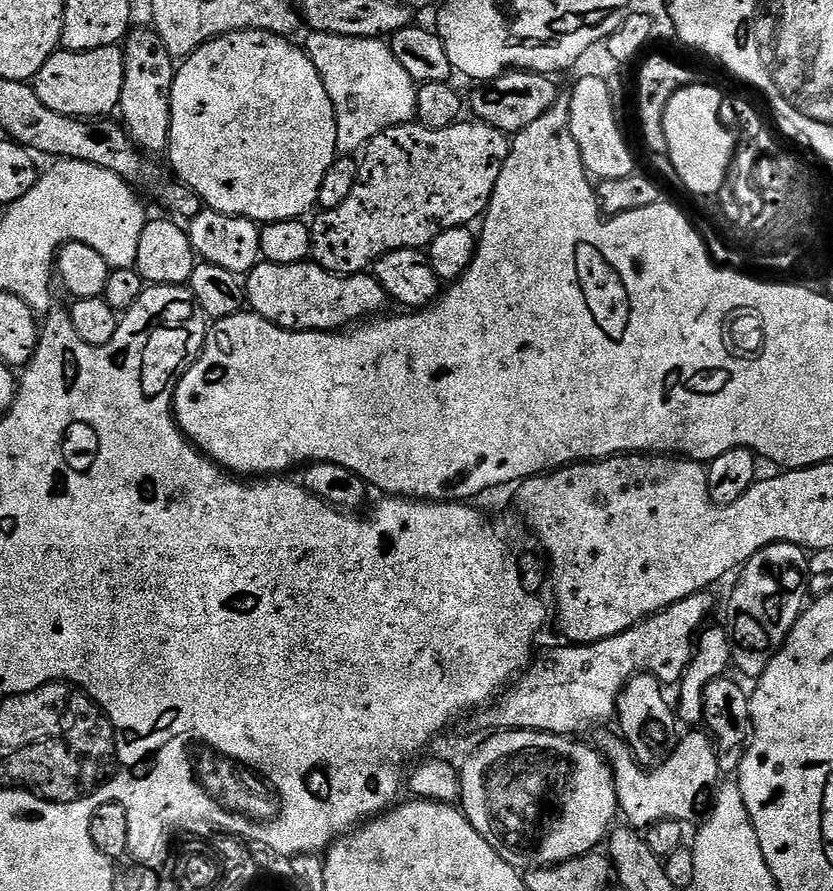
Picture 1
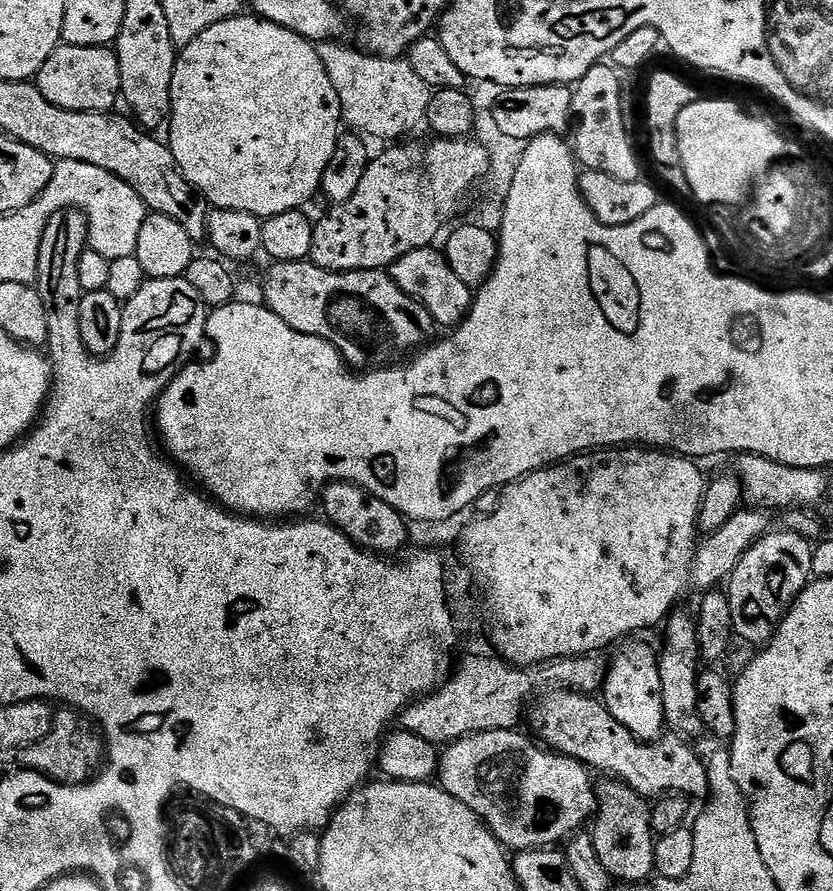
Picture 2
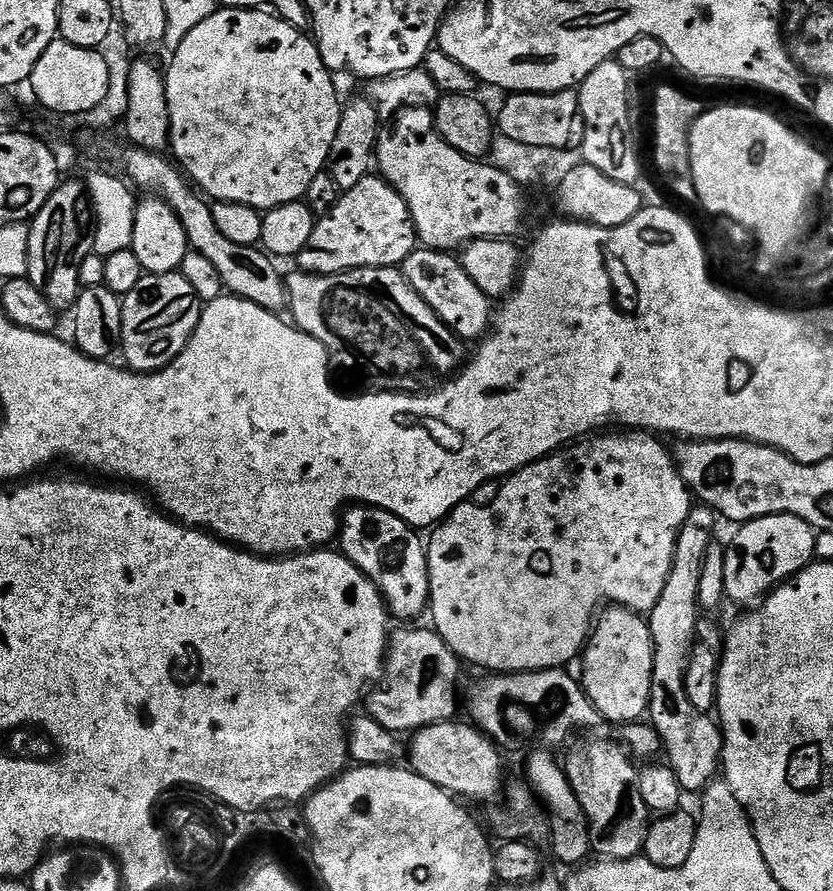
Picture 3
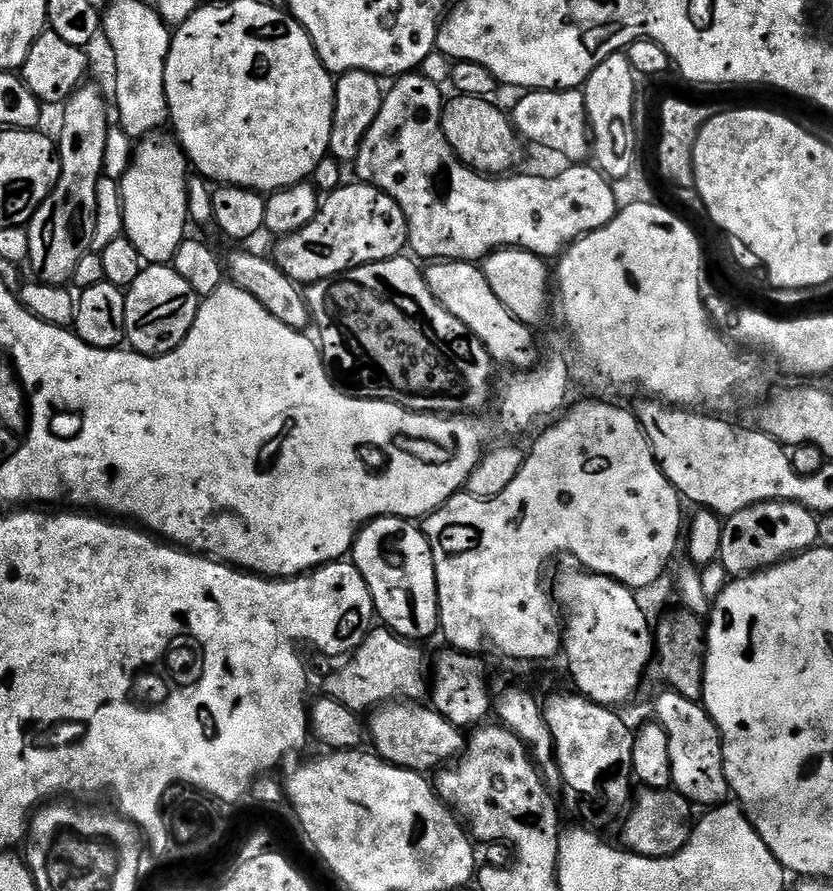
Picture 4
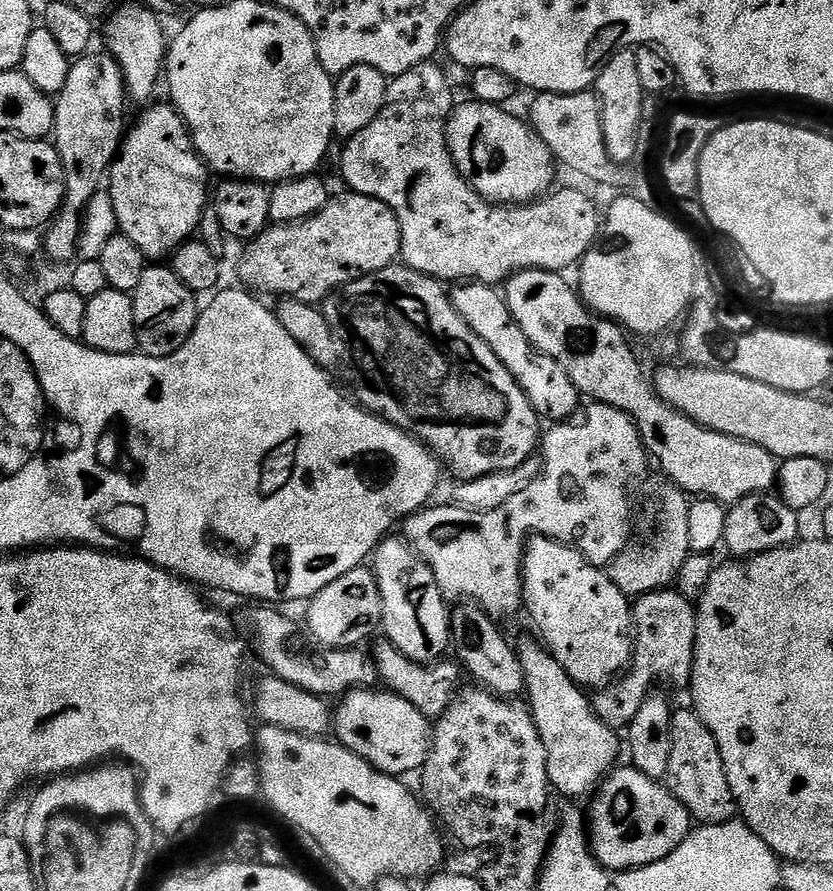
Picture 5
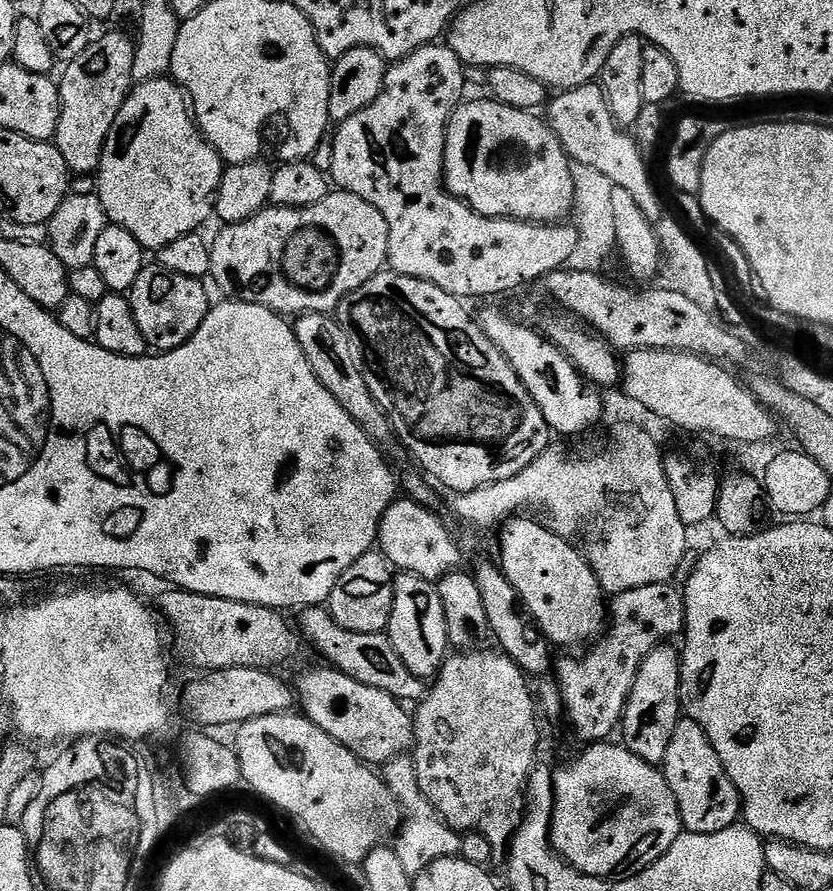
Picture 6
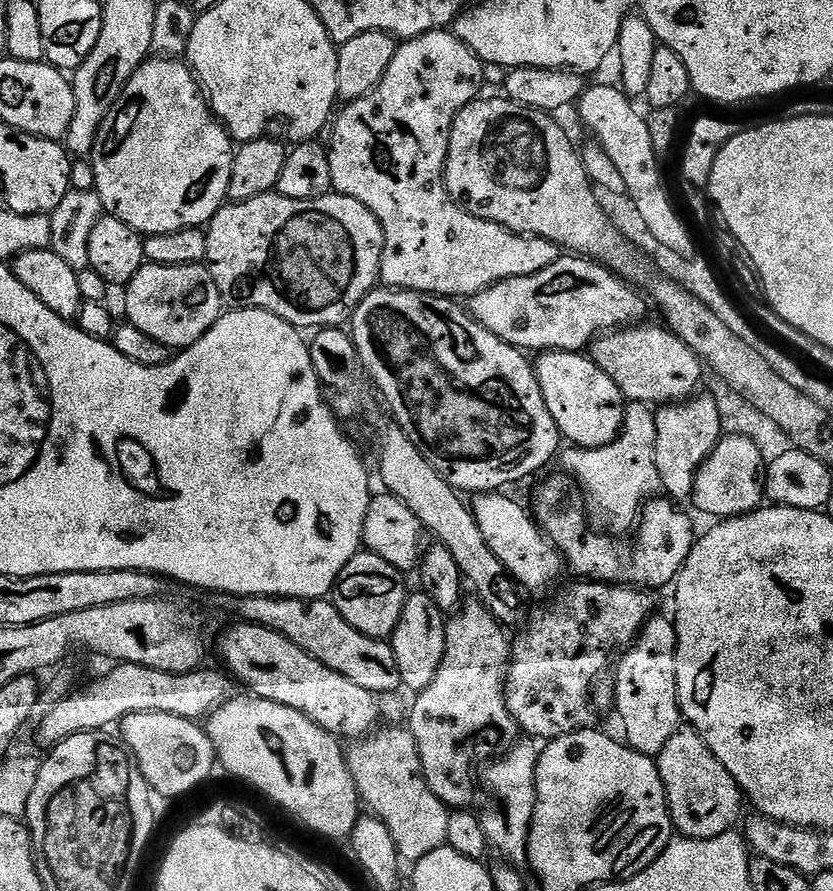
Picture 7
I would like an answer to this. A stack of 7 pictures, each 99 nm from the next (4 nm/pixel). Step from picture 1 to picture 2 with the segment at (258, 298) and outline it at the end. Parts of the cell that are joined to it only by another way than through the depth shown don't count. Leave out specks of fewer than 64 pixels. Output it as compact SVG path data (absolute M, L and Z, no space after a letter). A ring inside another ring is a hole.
M303 260L285 264L276 262L271 267L264 276L263 307L278 314L286 326L330 342L340 352L344 363L353 370L372 370L377 366L395 365L396 356L407 357L429 343L428 335L434 331L432 315L413 296L407 296L392 281L387 271L371 268L357 272L327 272L325 268Z

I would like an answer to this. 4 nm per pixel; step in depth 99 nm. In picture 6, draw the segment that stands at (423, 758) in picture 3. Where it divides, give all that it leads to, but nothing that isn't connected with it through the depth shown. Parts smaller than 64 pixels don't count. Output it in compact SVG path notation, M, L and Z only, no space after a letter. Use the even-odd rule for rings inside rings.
M323 666L324 668L308 668L300 676L300 688L298 684L298 704L301 704L303 715L307 716L310 722L314 722L314 726L318 726L322 730L326 730L326 734L330 734L330 738L334 738L334 742L338 742L342 746L346 746L346 750L350 750L356 757L364 761L369 766L383 766L392 761L397 756L405 755L411 749L414 741L412 738L412 716L410 715L401 701L394 699L390 694L386 694L382 690L374 690L374 686L366 686L362 682L358 682L354 678L350 678L346 674L342 674L337 668L331 666Z

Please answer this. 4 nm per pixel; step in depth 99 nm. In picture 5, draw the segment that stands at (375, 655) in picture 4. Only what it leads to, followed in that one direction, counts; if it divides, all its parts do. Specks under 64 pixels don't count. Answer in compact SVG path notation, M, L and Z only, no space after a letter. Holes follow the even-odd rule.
M256 606L252 612L252 644L256 647L257 658L268 667L271 675L325 698L339 698L354 688L367 688L377 683L376 662L367 651L360 652L364 650L359 647L312 646L309 652L299 652L292 645L296 636L295 622L276 608L279 607Z

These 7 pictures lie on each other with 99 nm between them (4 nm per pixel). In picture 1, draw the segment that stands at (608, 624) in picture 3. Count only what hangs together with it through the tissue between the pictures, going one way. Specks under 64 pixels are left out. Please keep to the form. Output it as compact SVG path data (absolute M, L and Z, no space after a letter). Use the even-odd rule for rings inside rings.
M635 676L619 696L618 721L624 742L631 749L636 762L653 768L663 764L679 744L680 726L675 709L666 703L663 685L655 676Z

